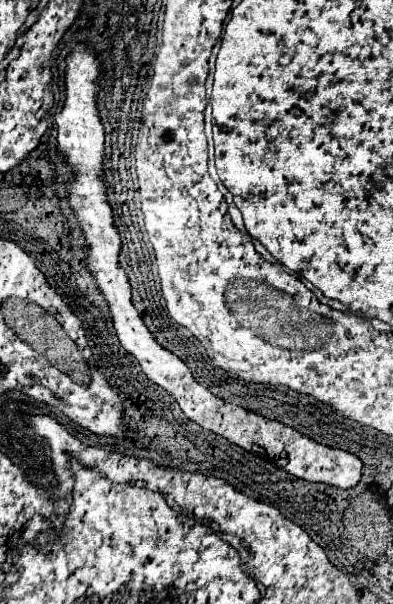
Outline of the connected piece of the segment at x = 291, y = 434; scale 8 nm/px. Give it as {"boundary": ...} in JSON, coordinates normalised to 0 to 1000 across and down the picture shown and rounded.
{"boundary":[[[196,71],[191,81],[170,94],[170,121],[165,121],[165,174],[155,187],[140,194],[140,204],[150,210],[145,224],[145,257],[160,270],[176,273],[181,296],[170,300],[176,313],[176,339],[181,349],[196,359],[196,369],[206,376],[206,389],[216,399],[216,435],[226,452],[237,455],[252,482],[262,485],[282,522],[288,522],[288,541],[308,565],[308,575],[333,584],[354,604],[364,608],[364,618],[374,627],[430,647],[466,684],[506,700],[517,710],[532,710],[552,720],[567,720],[573,727],[603,733],[623,747],[649,747],[654,740],[674,743],[674,750],[725,780],[735,780],[746,790],[802,796],[802,800],[832,800],[868,810],[903,806],[919,793],[919,760],[868,747],[842,743],[832,737],[807,733],[802,727],[766,720],[756,710],[720,704],[710,697],[690,697],[659,684],[639,684],[608,671],[578,667],[557,657],[547,657],[532,644],[506,637],[481,608],[435,581],[410,575],[399,561],[384,555],[384,548],[369,541],[364,528],[354,525],[349,512],[333,502],[333,472],[318,445],[303,439],[303,419],[308,419],[308,392],[298,386],[298,376],[288,366],[288,349],[272,333],[272,310],[262,300],[262,260],[267,260],[267,214],[252,197],[247,180],[247,154],[257,151],[252,127],[262,124],[262,104],[252,91],[226,81],[221,71]]]}

